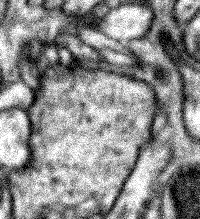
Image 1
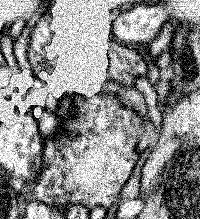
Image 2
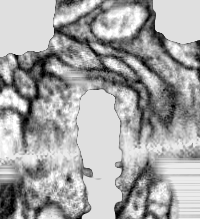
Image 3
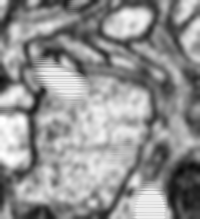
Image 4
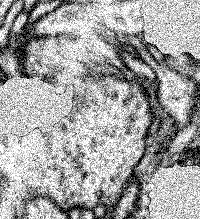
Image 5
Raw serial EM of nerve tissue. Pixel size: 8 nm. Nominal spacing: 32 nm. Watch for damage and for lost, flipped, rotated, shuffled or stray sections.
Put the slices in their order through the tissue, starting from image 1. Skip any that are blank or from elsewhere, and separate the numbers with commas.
1, 4, 3, 5, 2

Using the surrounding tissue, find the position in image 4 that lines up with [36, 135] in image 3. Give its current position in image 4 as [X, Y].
[46, 132]

